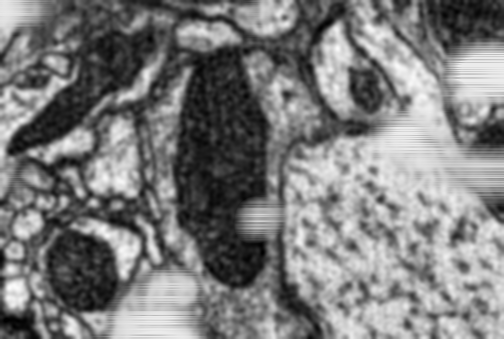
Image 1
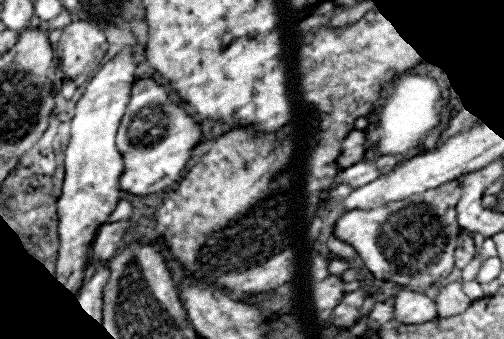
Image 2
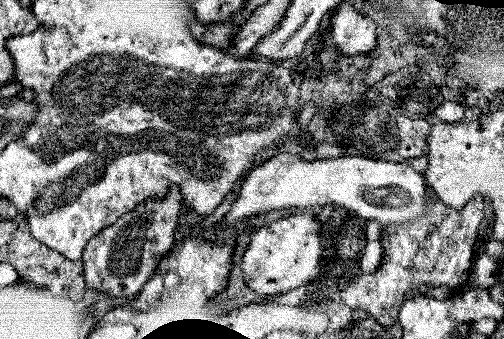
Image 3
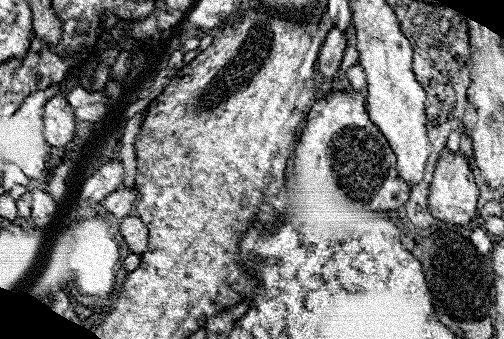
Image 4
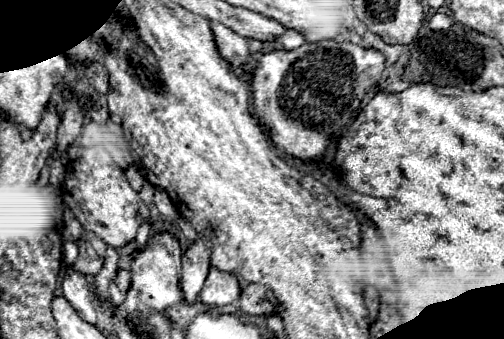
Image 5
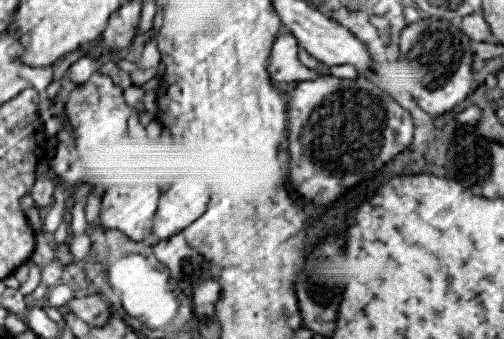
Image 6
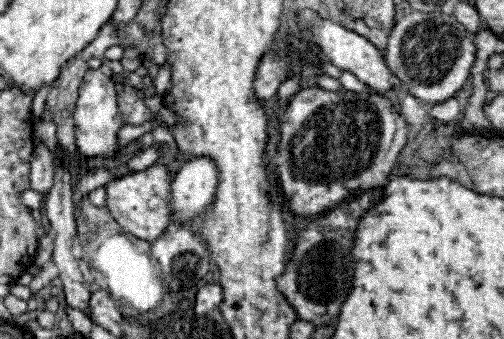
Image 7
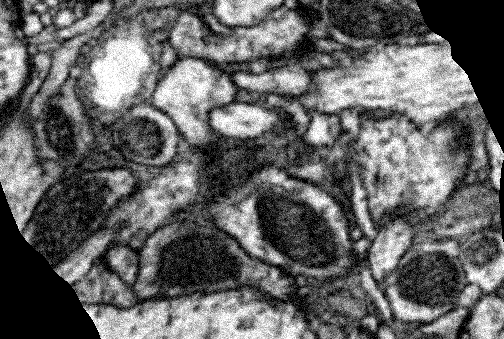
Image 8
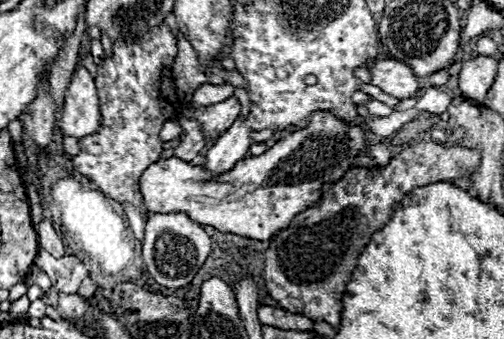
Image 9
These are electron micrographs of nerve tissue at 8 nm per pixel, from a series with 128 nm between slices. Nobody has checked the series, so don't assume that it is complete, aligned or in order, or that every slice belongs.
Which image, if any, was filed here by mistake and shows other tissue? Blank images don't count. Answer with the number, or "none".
3

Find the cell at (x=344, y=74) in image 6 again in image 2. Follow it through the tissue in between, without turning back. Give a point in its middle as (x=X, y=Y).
(x=123, y=210)

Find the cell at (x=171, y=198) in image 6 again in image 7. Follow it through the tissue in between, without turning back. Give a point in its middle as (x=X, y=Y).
(x=194, y=187)

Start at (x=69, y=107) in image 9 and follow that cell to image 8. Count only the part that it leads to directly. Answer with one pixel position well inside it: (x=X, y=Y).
(x=247, y=4)

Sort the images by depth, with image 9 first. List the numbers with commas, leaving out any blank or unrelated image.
9, 8, 7, 6, 5, 4, 2, 1

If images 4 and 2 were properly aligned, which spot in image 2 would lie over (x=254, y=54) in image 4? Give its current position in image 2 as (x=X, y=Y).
(x=216, y=262)

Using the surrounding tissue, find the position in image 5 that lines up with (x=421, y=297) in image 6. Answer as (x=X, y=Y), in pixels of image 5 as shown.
(x=460, y=202)

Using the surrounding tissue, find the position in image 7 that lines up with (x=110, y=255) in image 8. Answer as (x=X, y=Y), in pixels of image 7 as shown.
(x=277, y=335)

